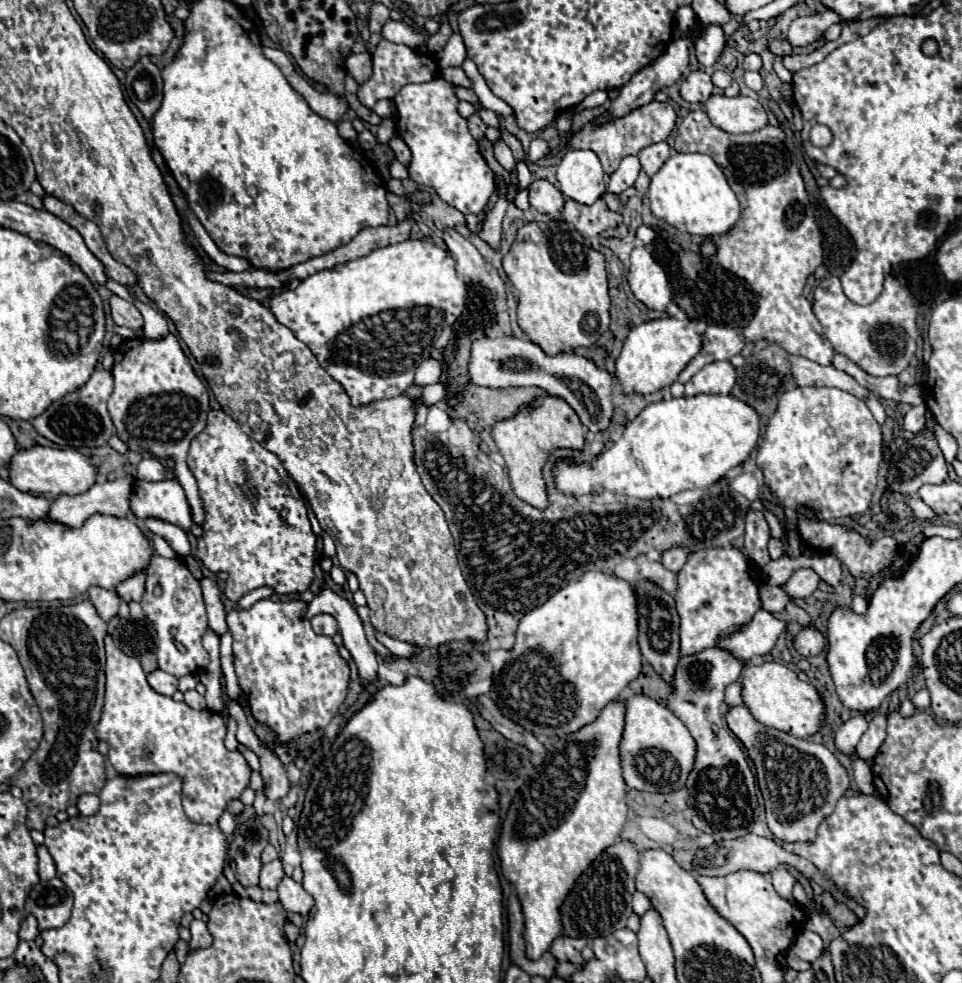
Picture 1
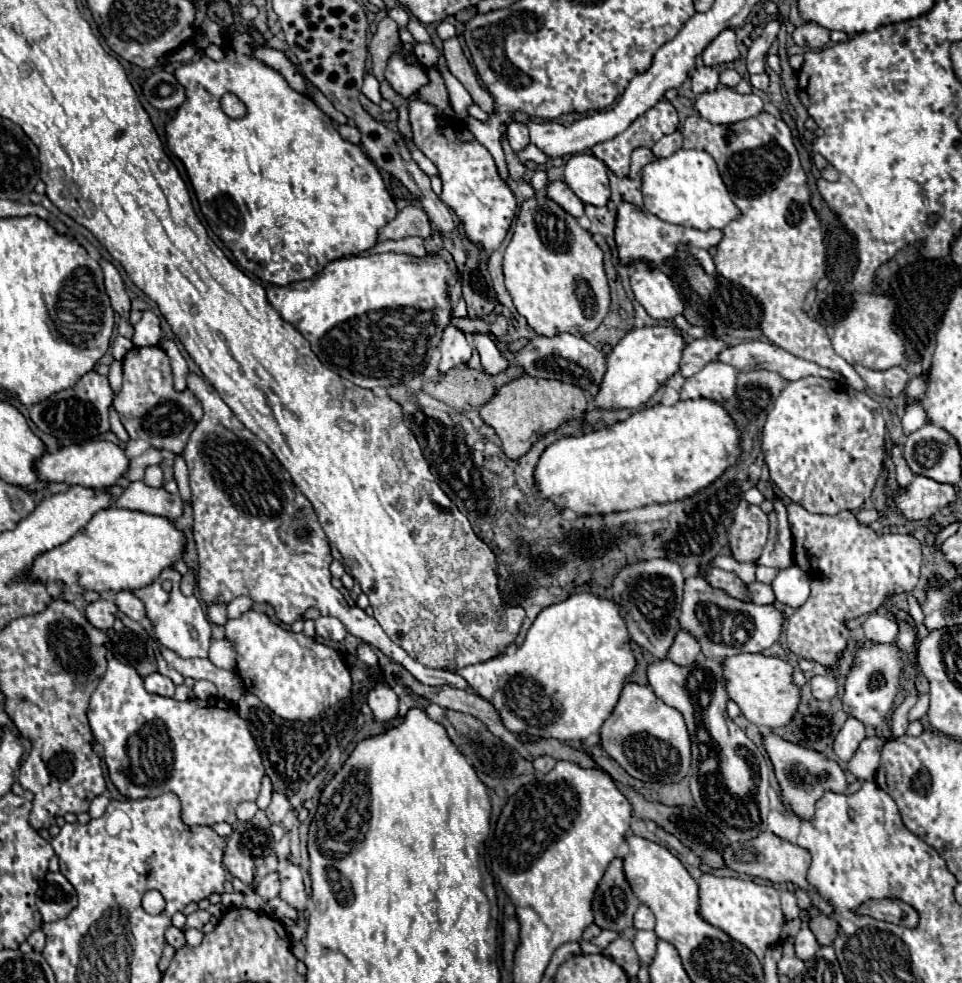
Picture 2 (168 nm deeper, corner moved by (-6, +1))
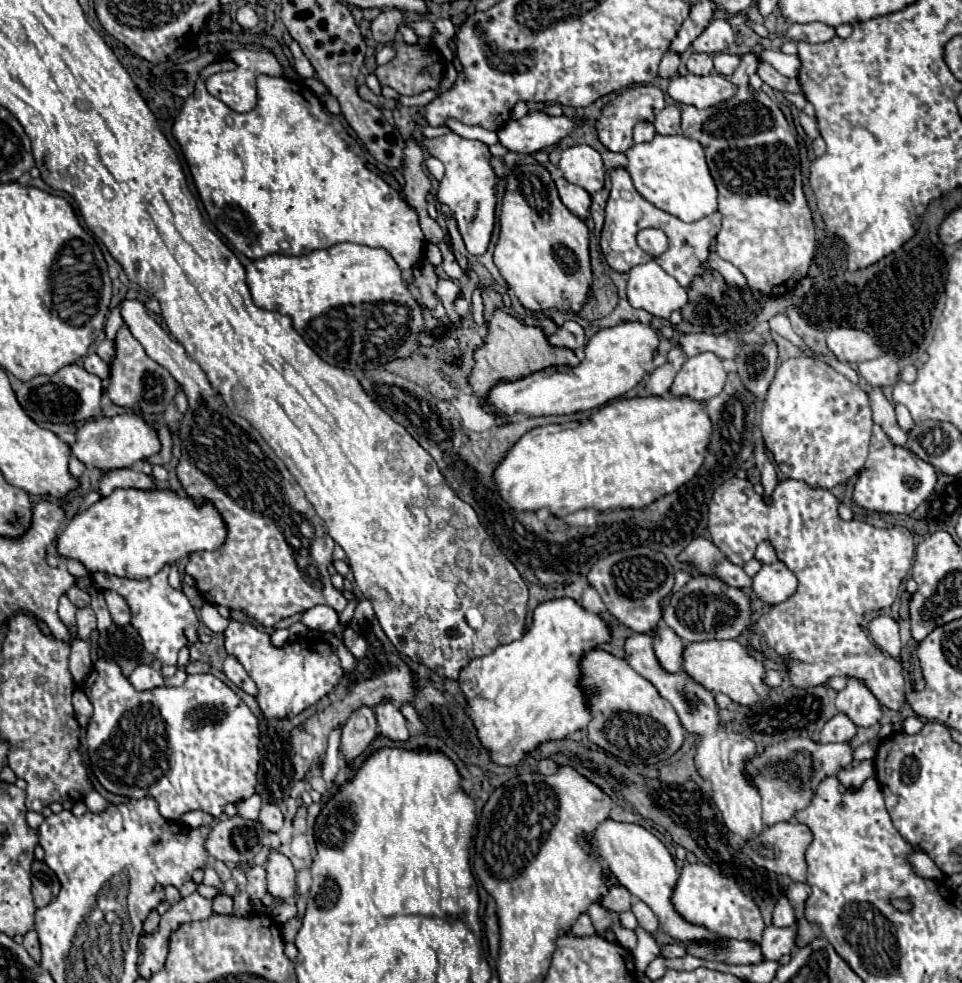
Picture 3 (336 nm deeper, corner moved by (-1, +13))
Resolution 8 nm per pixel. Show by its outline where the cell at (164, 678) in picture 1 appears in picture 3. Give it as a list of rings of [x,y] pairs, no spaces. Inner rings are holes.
[[[138,665],[128,677],[128,681],[136,691],[148,691],[164,685],[164,677],[158,671],[154,671],[150,665]]]

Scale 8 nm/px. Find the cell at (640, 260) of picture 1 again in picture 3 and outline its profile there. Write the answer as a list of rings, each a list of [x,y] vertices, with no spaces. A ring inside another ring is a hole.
[[[648,261],[644,265],[632,267],[628,273],[628,289],[626,291],[628,291],[628,301],[632,307],[644,309],[650,315],[656,315],[662,319],[668,319],[672,311],[680,311],[688,303],[686,289],[680,287],[680,283],[674,277],[670,277],[656,261]]]

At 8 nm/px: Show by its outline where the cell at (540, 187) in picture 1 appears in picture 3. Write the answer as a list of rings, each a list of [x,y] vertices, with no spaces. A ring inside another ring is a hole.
[[[556,179],[556,187],[558,187],[558,193],[560,193],[560,199],[562,203],[578,217],[588,217],[588,209],[590,209],[590,195],[578,187],[578,185],[572,185],[568,183],[566,179]]]

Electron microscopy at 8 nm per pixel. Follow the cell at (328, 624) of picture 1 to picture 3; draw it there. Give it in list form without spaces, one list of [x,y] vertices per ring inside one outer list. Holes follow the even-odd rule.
[[[316,605],[308,611],[304,611],[300,621],[308,629],[314,629],[314,631],[334,631],[338,627],[338,613],[332,607]]]

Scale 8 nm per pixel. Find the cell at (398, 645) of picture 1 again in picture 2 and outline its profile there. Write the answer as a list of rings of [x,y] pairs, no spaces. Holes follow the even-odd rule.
[[[573,593],[565,601],[549,605],[549,609],[543,609],[537,615],[523,645],[515,653],[461,667],[457,673],[477,695],[493,703],[509,731],[527,731],[537,737],[553,737],[559,741],[583,741],[601,731],[601,725],[617,705],[627,677],[635,671],[637,661],[629,641],[625,619],[613,599],[593,593]]]

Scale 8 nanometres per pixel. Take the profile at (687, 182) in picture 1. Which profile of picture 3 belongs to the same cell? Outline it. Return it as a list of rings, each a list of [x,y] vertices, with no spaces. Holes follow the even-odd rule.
[[[656,135],[648,143],[636,143],[626,151],[626,171],[636,191],[658,209],[686,221],[698,221],[718,209],[716,185],[708,171],[704,149],[698,141],[684,135]]]

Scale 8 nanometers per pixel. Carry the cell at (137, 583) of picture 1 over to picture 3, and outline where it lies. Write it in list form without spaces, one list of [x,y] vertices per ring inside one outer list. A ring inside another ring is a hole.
[[[104,591],[104,599],[108,603],[108,611],[110,611],[110,617],[112,621],[118,625],[118,627],[124,627],[130,623],[130,609],[126,605],[126,601],[114,593],[114,591]]]

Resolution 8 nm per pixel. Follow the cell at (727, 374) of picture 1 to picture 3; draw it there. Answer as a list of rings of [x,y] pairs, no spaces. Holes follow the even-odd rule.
[[[700,353],[684,361],[682,369],[676,373],[670,387],[670,395],[682,397],[688,395],[694,401],[708,401],[716,397],[726,383],[726,371],[722,359],[714,353]]]

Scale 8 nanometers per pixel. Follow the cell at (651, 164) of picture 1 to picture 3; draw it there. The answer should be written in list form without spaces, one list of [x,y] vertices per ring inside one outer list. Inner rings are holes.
[[[666,105],[658,115],[656,115],[656,131],[660,135],[676,135],[680,133],[680,109],[676,105]]]

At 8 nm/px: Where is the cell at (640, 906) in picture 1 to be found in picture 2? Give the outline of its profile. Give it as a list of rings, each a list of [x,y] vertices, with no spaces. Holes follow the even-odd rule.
[[[641,903],[637,913],[635,913],[635,923],[633,923],[635,929],[655,929],[655,917],[653,917],[653,911]]]

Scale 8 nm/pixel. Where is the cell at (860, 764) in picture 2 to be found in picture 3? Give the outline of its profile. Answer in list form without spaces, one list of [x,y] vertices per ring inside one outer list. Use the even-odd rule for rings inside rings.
[[[794,737],[776,745],[764,747],[762,753],[746,761],[744,773],[758,789],[762,797],[764,825],[774,825],[792,819],[800,809],[812,803],[812,793],[818,789],[824,777],[836,777],[840,769],[852,763],[852,747],[848,743],[822,745],[808,737]]]

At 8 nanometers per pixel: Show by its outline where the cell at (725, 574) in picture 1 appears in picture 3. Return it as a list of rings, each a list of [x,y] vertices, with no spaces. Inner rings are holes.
[[[662,627],[654,635],[654,653],[664,671],[668,671],[668,673],[680,671],[682,651],[684,651],[684,641],[680,641],[680,637],[676,637],[676,633],[672,633],[672,629]]]

